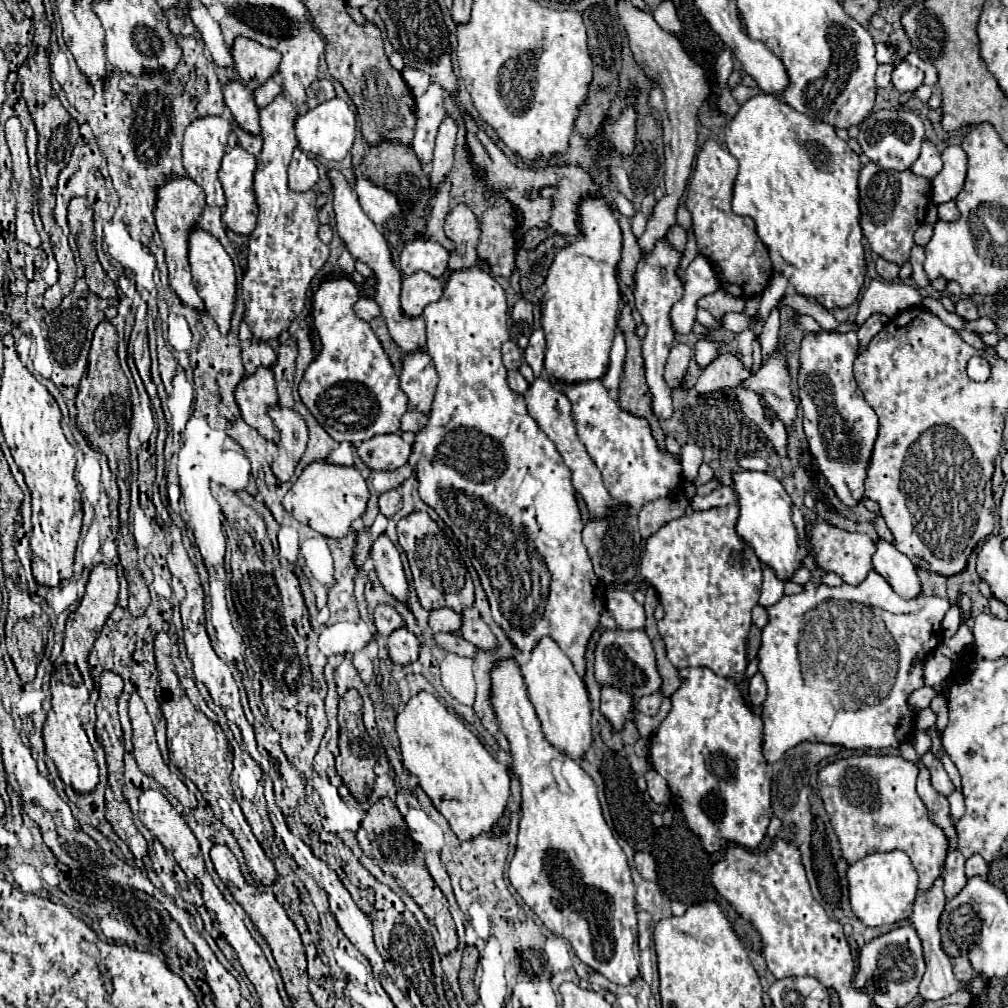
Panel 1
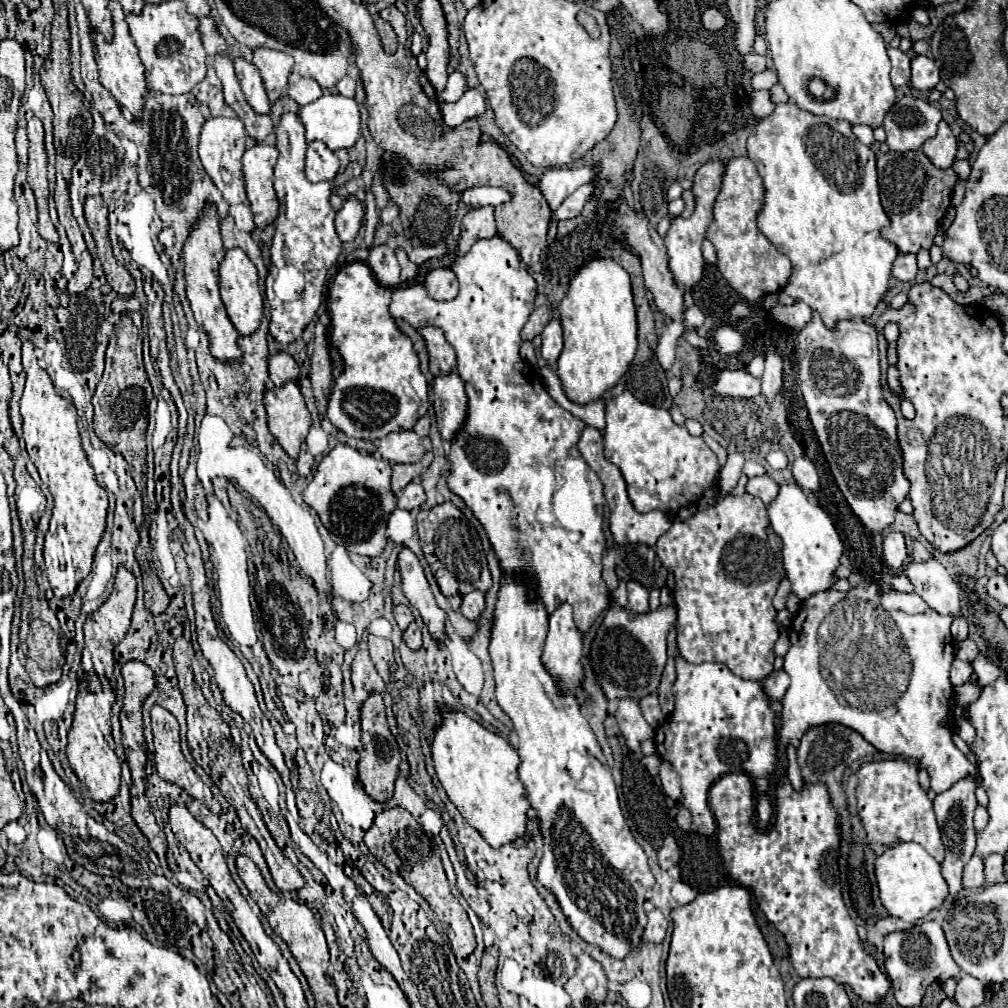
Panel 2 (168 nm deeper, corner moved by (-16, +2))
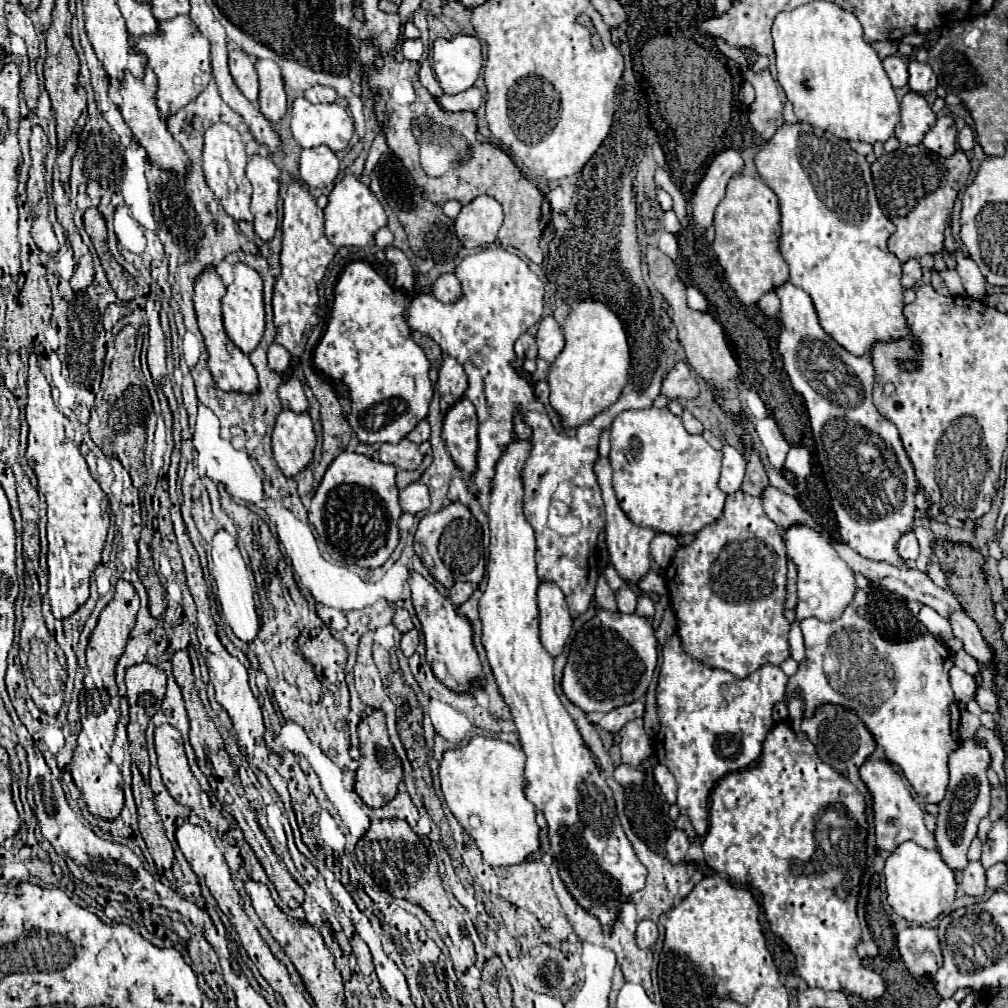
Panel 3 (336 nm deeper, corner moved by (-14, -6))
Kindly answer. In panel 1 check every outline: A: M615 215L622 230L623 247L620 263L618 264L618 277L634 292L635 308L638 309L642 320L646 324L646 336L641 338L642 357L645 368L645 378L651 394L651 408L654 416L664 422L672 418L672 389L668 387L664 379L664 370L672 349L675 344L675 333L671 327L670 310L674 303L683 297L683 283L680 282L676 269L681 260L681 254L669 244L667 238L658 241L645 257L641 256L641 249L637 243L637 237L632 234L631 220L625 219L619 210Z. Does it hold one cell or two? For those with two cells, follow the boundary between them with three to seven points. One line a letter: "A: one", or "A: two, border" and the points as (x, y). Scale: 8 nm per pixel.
A: two, border (642, 257), (633, 272), (632, 288)

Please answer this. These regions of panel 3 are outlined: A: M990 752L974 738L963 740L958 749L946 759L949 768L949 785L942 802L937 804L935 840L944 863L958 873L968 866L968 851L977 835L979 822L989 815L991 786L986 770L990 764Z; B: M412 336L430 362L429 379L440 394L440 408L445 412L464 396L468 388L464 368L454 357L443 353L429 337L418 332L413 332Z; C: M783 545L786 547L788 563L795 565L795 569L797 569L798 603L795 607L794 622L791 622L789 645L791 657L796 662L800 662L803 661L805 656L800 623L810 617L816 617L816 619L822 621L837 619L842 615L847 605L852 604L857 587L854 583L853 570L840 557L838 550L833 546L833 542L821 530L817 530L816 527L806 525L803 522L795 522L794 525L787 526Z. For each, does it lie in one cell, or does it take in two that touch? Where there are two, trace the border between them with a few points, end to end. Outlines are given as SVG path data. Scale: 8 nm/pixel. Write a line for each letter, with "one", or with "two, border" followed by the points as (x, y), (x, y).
A: one
B: two, border (443, 353), (439, 369), (435, 385)
C: one

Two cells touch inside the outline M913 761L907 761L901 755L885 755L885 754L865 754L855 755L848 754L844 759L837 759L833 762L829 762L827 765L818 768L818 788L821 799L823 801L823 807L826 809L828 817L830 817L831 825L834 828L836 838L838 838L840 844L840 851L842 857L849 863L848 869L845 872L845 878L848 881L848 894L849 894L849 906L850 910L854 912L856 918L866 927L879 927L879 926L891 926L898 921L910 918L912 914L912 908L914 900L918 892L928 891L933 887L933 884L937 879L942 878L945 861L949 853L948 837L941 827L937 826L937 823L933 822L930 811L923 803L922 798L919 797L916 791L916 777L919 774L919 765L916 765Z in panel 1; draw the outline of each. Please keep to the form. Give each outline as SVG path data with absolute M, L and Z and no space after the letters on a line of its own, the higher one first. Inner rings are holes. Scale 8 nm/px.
M848 754L844 759L837 759L833 762L829 762L827 765L818 768L819 772L817 773L818 778L818 788L821 799L823 801L823 807L826 809L826 813L828 817L830 817L831 825L834 828L834 833L836 834L836 838L838 838L840 844L840 851L842 857L846 859L846 862L849 864L856 863L860 859L864 859L866 855L870 855L872 853L878 852L890 852L890 851L902 851L908 855L908 858L912 861L912 865L914 865L914 869L916 869L918 875L918 892L928 891L929 888L933 887L933 884L937 881L937 879L942 878L943 869L945 866L945 861L947 859L949 853L949 844L948 837L942 830L941 827L937 826L937 823L933 822L932 816L930 816L930 811L928 811L928 807L926 807L925 803L923 803L922 798L919 797L916 791L916 777L919 774L919 765L916 765L913 761L907 761L901 755L885 755L885 754L865 754L865 755L855 755Z
M896 850L866 855L864 859L849 864L845 878L850 910L863 926L891 926L910 918L918 894L918 875L906 853Z

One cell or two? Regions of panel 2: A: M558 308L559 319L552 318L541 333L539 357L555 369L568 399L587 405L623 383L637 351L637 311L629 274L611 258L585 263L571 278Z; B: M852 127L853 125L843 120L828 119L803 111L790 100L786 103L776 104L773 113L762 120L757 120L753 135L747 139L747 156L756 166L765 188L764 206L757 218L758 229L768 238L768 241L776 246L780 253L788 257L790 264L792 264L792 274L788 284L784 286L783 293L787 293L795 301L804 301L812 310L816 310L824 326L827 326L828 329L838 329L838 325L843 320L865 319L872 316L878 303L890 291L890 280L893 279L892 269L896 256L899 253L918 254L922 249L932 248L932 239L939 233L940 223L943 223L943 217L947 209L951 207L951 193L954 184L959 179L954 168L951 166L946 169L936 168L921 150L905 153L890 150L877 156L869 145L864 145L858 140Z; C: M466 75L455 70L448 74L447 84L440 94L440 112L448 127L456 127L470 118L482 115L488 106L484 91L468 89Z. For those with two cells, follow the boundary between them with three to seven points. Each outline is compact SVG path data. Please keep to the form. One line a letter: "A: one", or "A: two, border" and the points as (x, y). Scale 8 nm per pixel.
A: two, border (559, 319), (562, 330), (562, 347), (554, 368)
B: two, border (877, 156), (876, 176), (879, 198), (881, 207), (890, 221), (880, 233), (899, 252)
C: two, border (467, 88), (456, 100), (452, 102), (439, 102)

